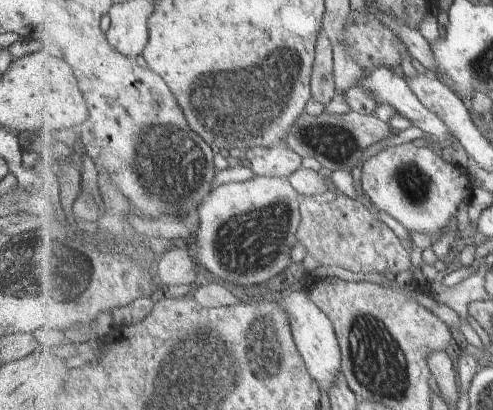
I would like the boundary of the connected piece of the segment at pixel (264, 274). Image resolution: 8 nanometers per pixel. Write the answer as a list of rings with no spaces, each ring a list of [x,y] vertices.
[[[256,175],[246,181],[214,186],[209,197],[199,206],[200,226],[193,232],[197,238],[197,260],[217,276],[218,281],[234,284],[265,284],[291,262],[291,250],[298,244],[302,221],[300,204],[303,196],[292,185],[290,177]]]

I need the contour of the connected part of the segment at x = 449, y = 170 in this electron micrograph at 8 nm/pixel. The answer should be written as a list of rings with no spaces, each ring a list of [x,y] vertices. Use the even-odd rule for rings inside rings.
[[[412,143],[387,147],[363,162],[361,188],[382,211],[389,214],[408,230],[423,234],[438,233],[451,225],[461,200],[469,200],[471,180],[461,167],[446,163],[429,148]]]

